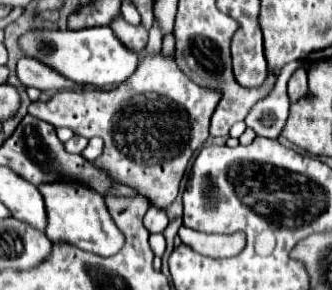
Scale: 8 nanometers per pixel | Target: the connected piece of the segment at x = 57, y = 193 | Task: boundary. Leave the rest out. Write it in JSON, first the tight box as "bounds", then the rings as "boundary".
{"bounds":[38,181,124,257],"boundary":[[[56,181],[56,183],[42,183],[38,185],[38,191],[44,199],[46,207],[46,235],[50,241],[68,241],[80,247],[82,251],[90,251],[102,257],[116,255],[122,249],[124,235],[118,231],[116,223],[110,219],[110,213],[106,211],[104,197],[90,189],[84,183],[72,183],[72,181]]]}

